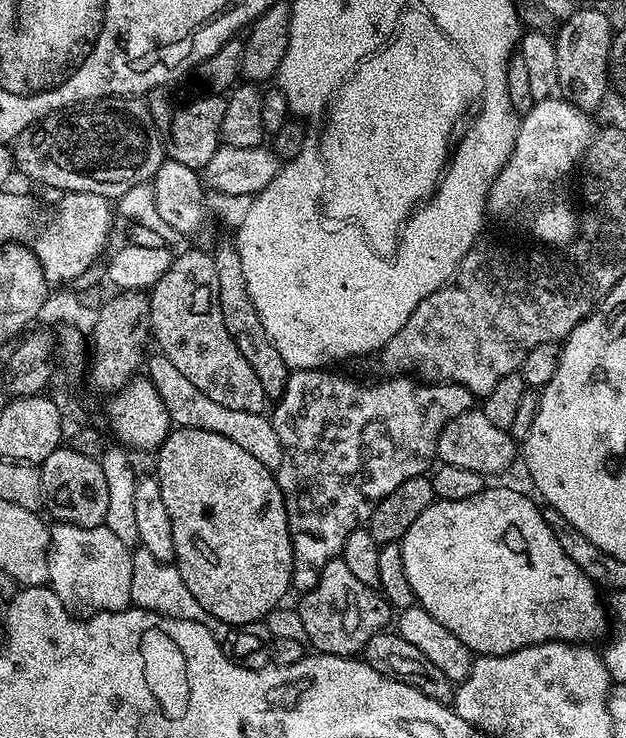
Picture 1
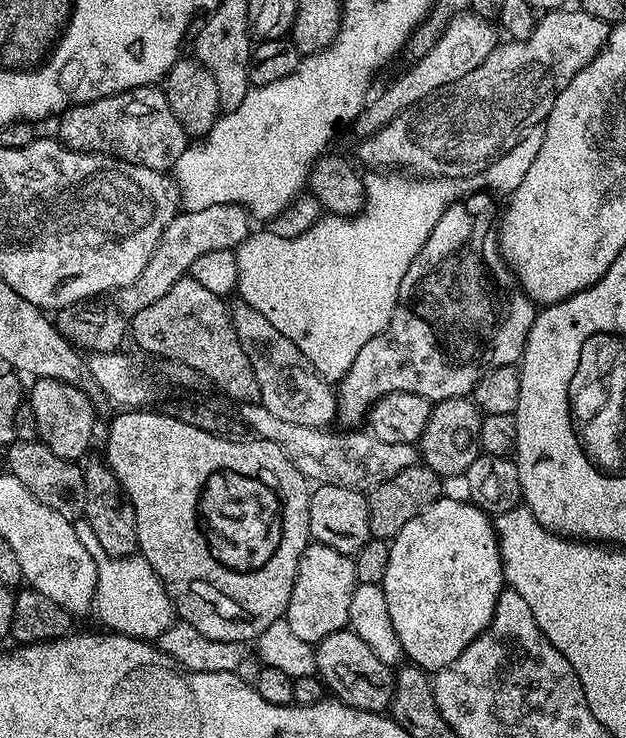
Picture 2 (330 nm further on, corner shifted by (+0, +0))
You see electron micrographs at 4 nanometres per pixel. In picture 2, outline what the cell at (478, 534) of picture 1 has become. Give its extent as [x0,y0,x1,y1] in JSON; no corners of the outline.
[382,498,505,674]

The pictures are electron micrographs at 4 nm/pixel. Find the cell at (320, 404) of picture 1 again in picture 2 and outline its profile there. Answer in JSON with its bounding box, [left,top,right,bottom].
[336,190,538,425]

